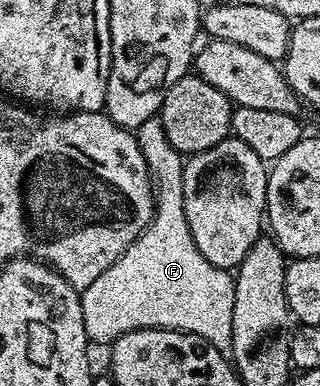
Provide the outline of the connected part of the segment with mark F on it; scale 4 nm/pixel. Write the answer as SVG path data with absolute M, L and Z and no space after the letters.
M159 115L147 118L146 122L142 122L140 126L135 128L134 135L142 152L142 158L146 160L148 174L152 177L156 211L152 214L152 221L144 228L144 233L138 236L134 243L109 268L102 270L102 274L98 274L98 278L94 278L94 282L90 282L90 286L86 286L80 292L82 322L86 326L86 334L93 345L104 344L104 346L108 346L111 345L112 341L117 340L119 336L126 334L130 330L138 330L139 328L173 328L176 332L198 334L206 342L210 342L216 347L219 352L227 353L232 347L232 319L234 318L234 286L236 285L236 281L229 269L214 266L210 262L206 262L206 258L202 258L202 254L190 234L190 226L186 222L186 198L184 197L185 157L178 150L174 150L174 146L170 146L170 138L166 138L166 130L162 126Z

